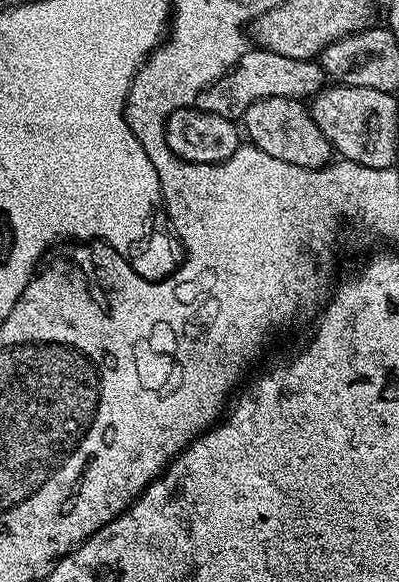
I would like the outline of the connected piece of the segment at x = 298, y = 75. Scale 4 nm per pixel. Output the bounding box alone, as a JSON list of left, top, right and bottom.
[196,47,327,122]

